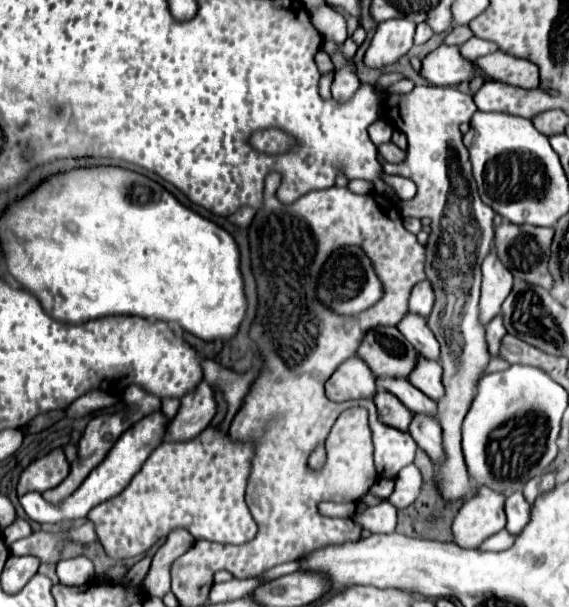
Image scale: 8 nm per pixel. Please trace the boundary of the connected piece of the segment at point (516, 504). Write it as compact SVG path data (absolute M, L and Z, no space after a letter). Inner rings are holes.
M514 492L512 496L506 498L506 530L510 534L522 532L522 528L530 520L530 504L522 496L522 492Z

